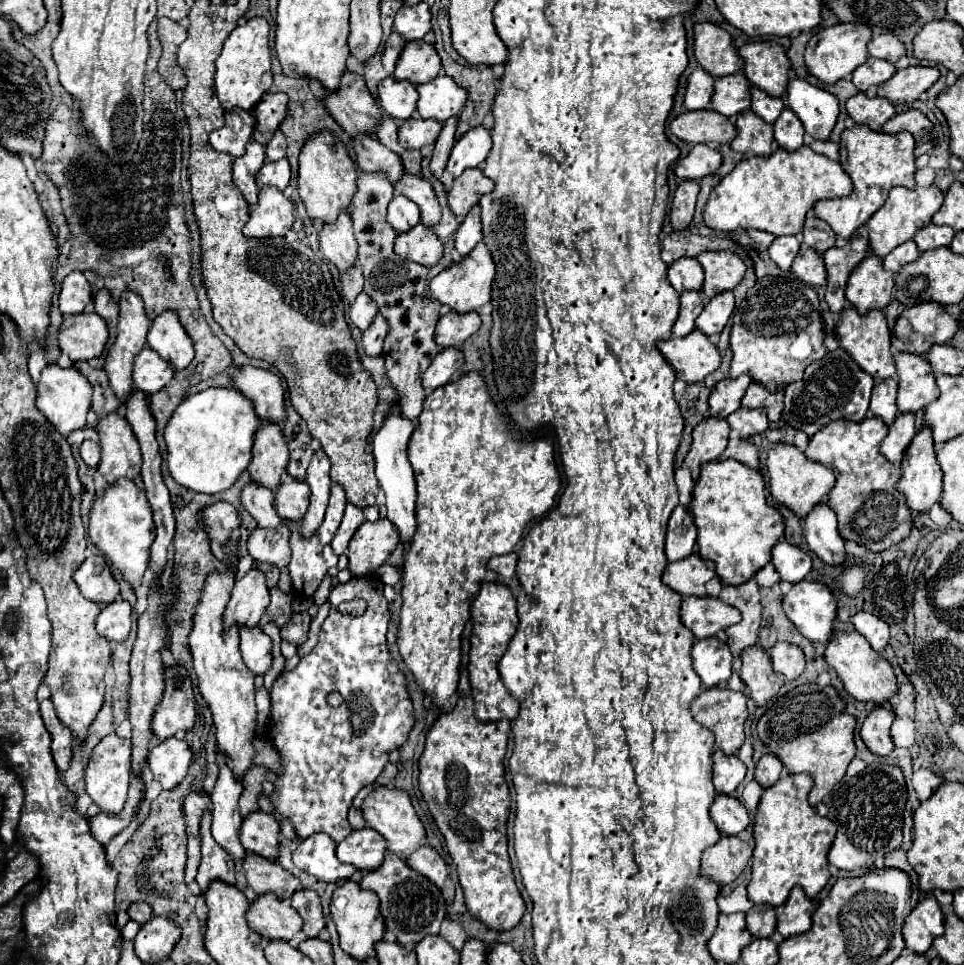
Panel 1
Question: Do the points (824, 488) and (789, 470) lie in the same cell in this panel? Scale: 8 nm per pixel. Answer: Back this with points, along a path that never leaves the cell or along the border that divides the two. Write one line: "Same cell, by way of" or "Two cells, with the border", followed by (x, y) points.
Same cell, by way of (810, 475)

